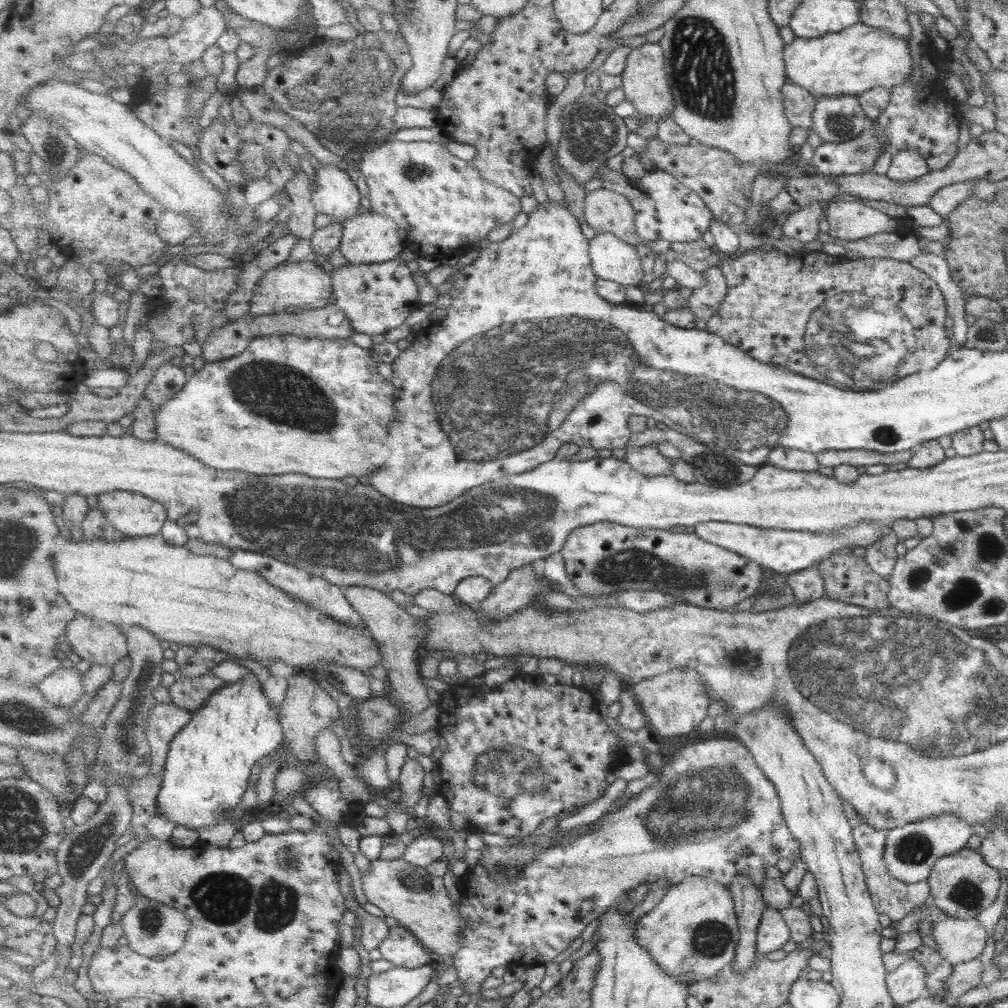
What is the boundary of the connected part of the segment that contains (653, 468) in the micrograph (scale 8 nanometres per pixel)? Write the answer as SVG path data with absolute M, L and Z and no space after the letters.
M628 444L625 450L624 460L627 463L631 463L631 466L641 474L646 476L674 475L674 462L665 458L657 447L653 447L653 445L633 446Z

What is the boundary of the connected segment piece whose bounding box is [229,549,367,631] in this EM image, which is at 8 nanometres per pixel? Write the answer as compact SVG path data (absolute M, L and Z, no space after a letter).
M233 549L231 550L229 559L236 567L243 570L258 572L259 575L264 579L267 579L271 584L274 584L277 588L280 588L285 594L289 594L290 596L293 596L293 598L301 600L301 602L307 604L307 606L313 606L313 608L321 610L323 614L333 617L336 621L339 621L344 625L357 627L362 631L367 629L363 616L359 614L358 611L355 611L350 600L346 598L343 588L337 586L335 583L329 582L319 575L311 574L306 570L301 570L291 563L283 562L282 559L273 558L271 555L259 554L258 551Z

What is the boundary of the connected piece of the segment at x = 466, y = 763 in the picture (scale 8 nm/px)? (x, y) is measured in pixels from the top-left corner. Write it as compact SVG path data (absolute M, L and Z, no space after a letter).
M543 683L541 688L545 690L537 690L537 694L545 700L549 698L549 690L553 690L553 708L487 708L487 693L481 692L475 686L468 684L452 685L449 689L440 695L438 700L439 713L437 715L437 732L447 742L447 750L440 758L438 767L442 782L437 788L437 794L443 795L450 808L464 814L472 824L479 828L479 831L485 831L493 834L505 834L507 837L525 838L529 834L533 834L541 821L551 816L559 816L561 812L571 812L573 808L587 806L591 802L595 802L598 798L607 792L607 774L613 772L617 764L625 761L624 750L619 749L619 736L607 726L600 713L598 702L593 694L585 690L582 686Z

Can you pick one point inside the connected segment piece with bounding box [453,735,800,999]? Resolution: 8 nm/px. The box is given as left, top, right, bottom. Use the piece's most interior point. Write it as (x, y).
(710, 801)

